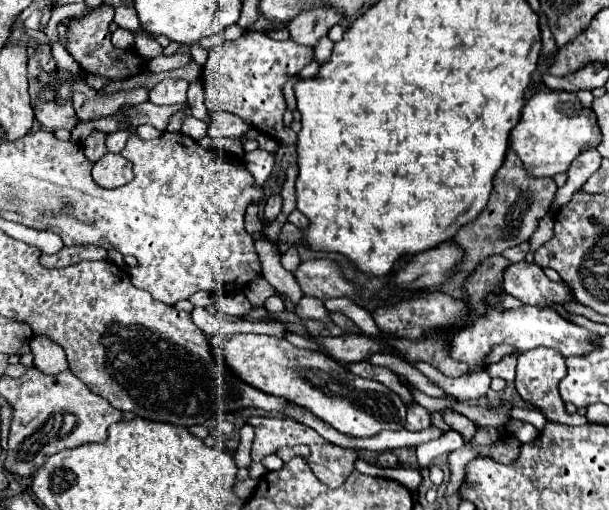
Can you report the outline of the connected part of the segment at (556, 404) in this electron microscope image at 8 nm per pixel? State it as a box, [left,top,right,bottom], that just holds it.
[516,347,588,425]

